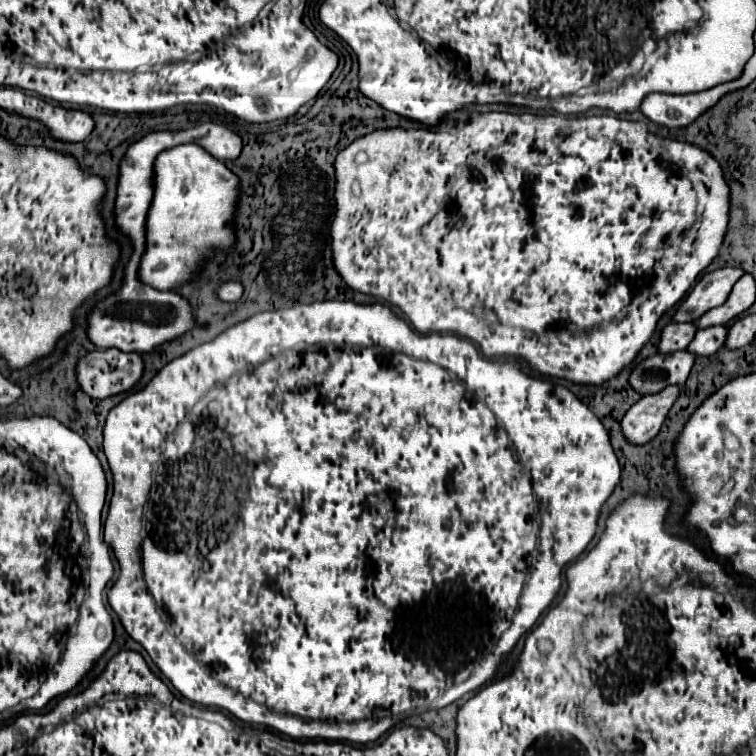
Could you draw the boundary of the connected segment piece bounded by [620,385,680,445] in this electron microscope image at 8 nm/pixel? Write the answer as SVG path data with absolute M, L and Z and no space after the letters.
M668 385L658 393L644 395L638 403L634 403L628 409L624 419L620 421L624 437L636 445L650 441L660 431L666 413L670 411L678 395L680 395L680 385Z

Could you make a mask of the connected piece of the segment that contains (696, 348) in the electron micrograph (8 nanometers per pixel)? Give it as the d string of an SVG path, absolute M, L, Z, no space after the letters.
M726 325L700 329L696 333L692 345L688 347L688 351L698 353L698 355L704 355L704 357L706 355L712 355L712 353L716 353L726 343L726 337L728 337L728 327Z

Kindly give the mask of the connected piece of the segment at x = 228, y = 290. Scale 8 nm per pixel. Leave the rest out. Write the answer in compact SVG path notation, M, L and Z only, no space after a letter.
M228 281L228 283L224 283L220 289L218 289L218 297L222 299L222 301L238 301L240 297L242 297L242 285L240 283L236 283L236 281Z

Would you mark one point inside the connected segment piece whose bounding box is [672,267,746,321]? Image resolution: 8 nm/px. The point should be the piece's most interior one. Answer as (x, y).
(713, 289)

